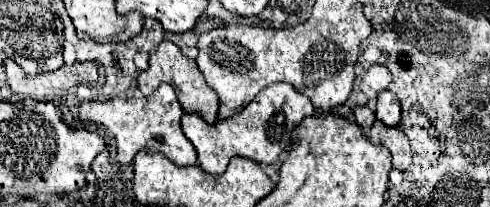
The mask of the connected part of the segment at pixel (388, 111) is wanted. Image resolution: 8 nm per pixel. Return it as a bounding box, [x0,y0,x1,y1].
[376,90,400,126]

